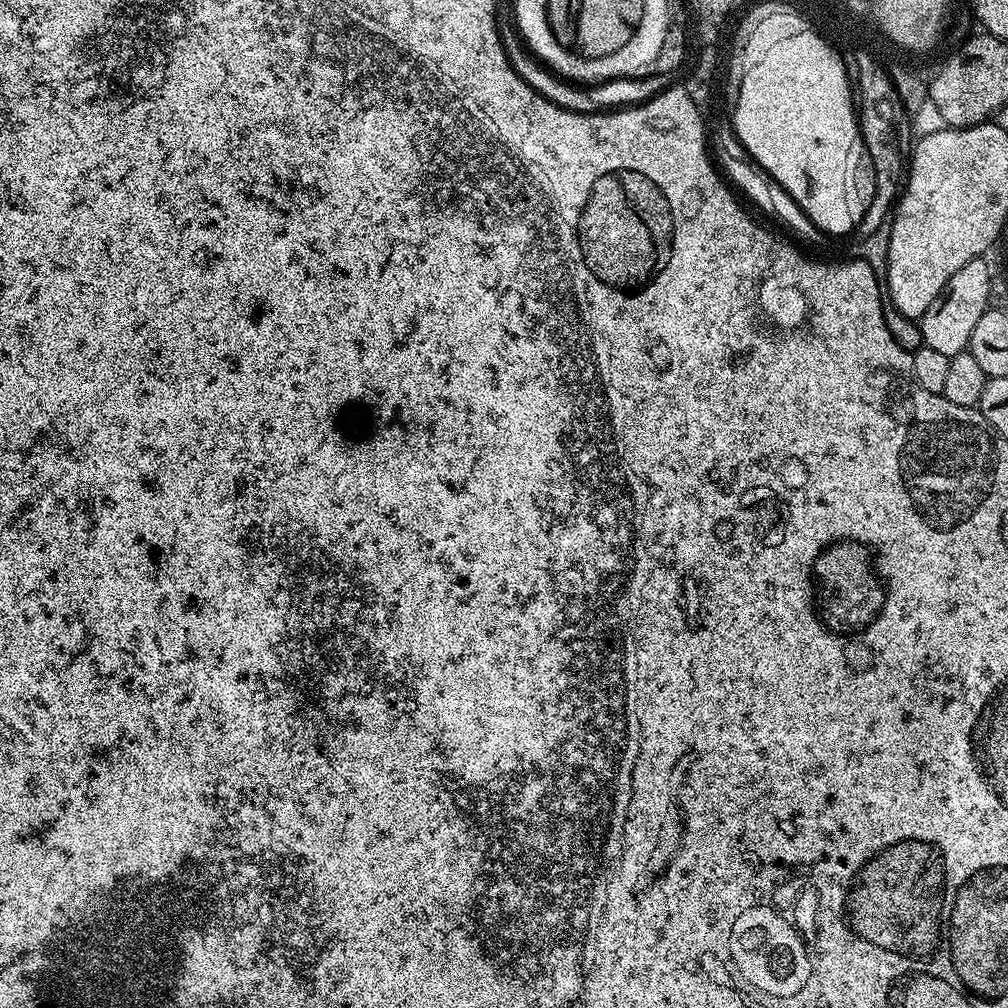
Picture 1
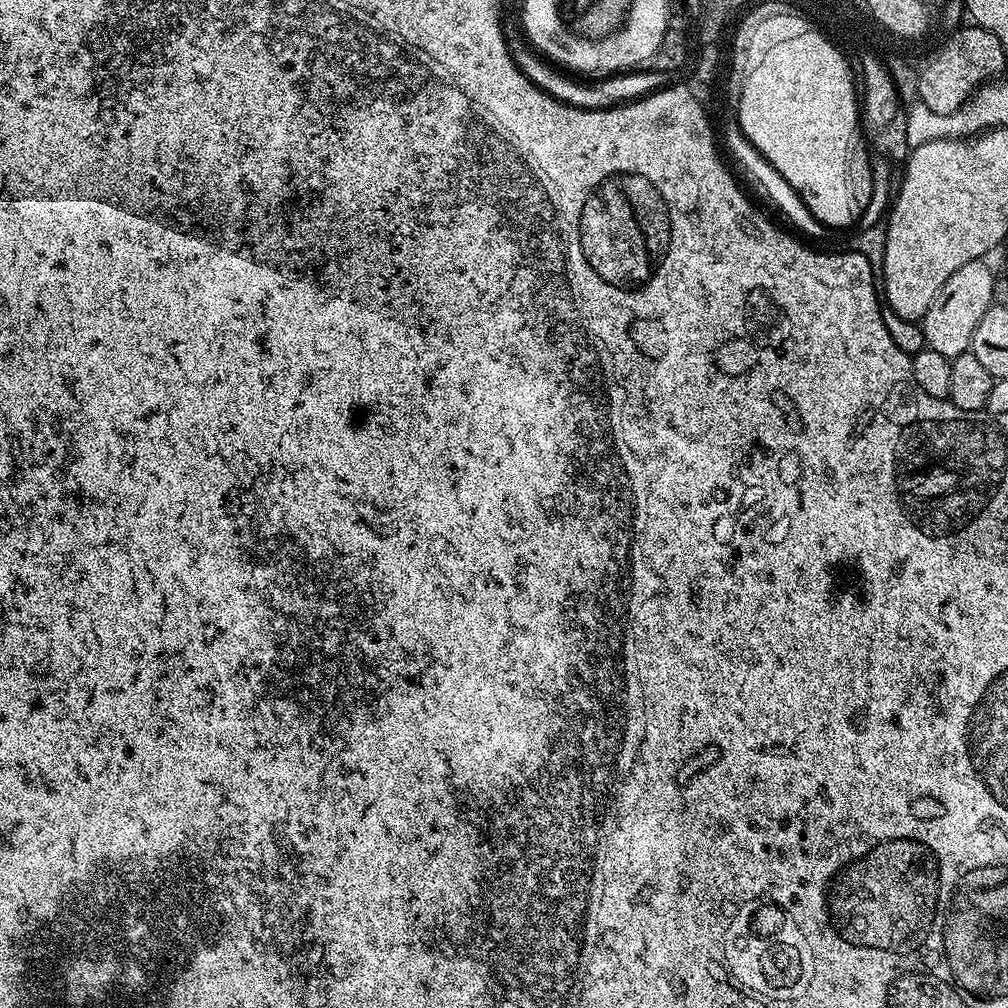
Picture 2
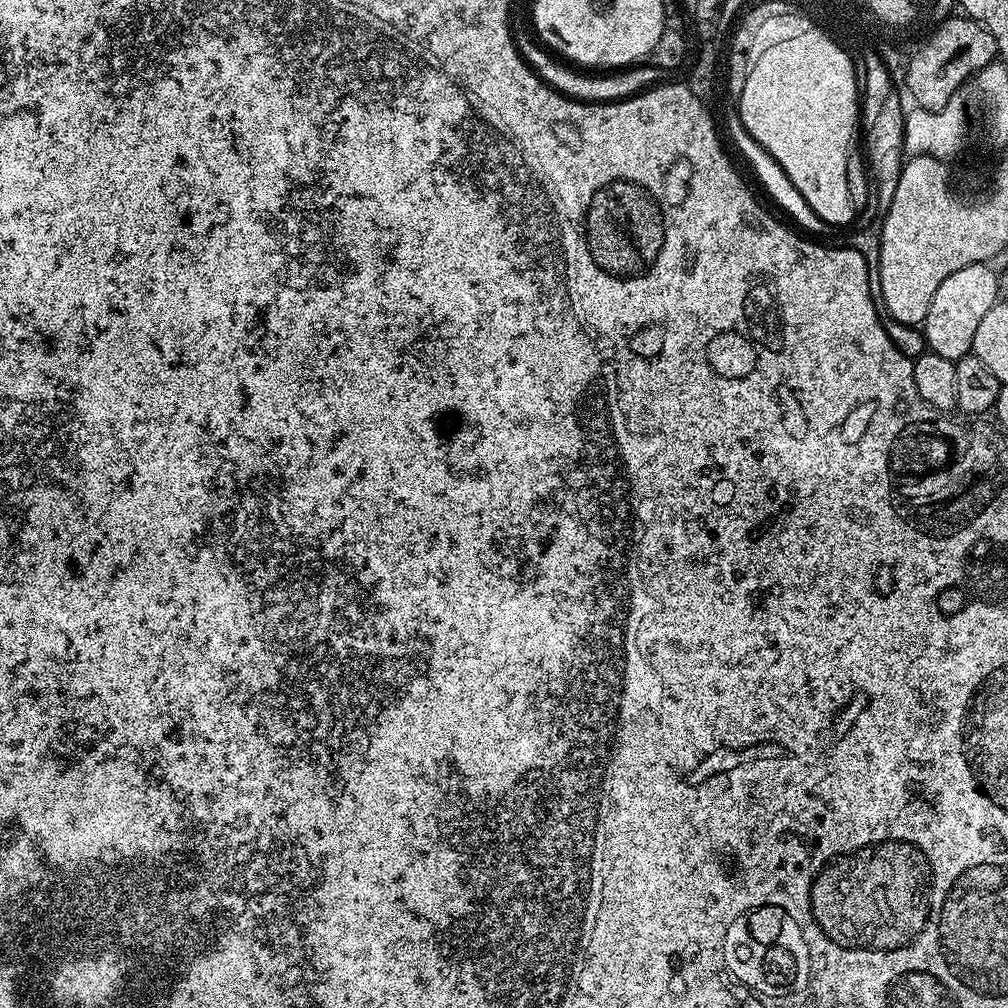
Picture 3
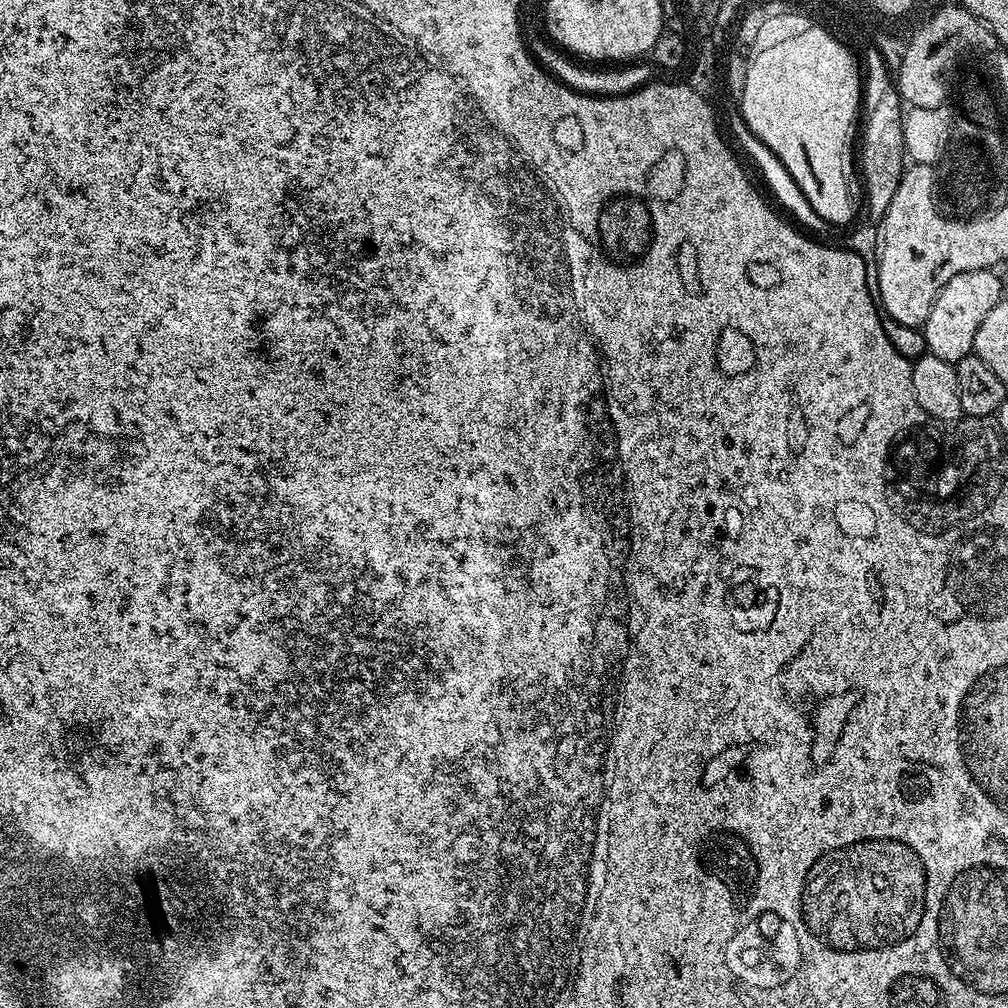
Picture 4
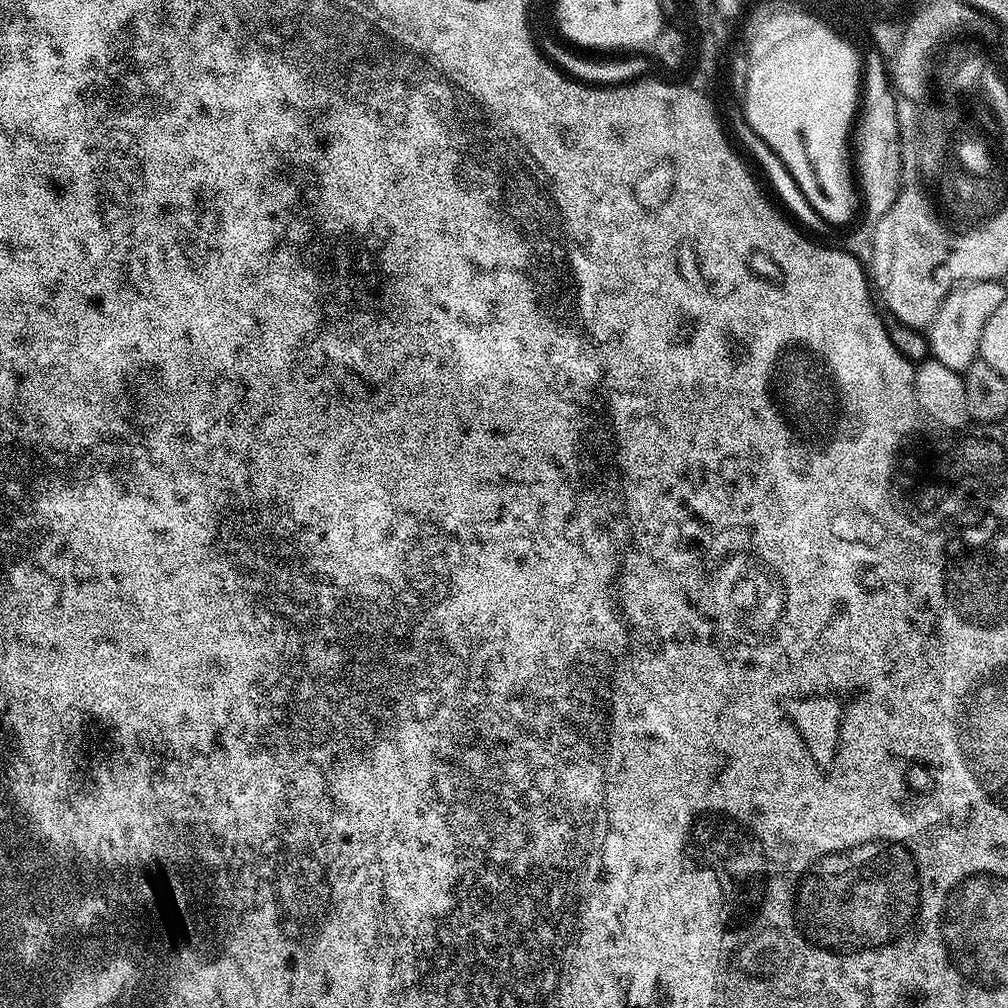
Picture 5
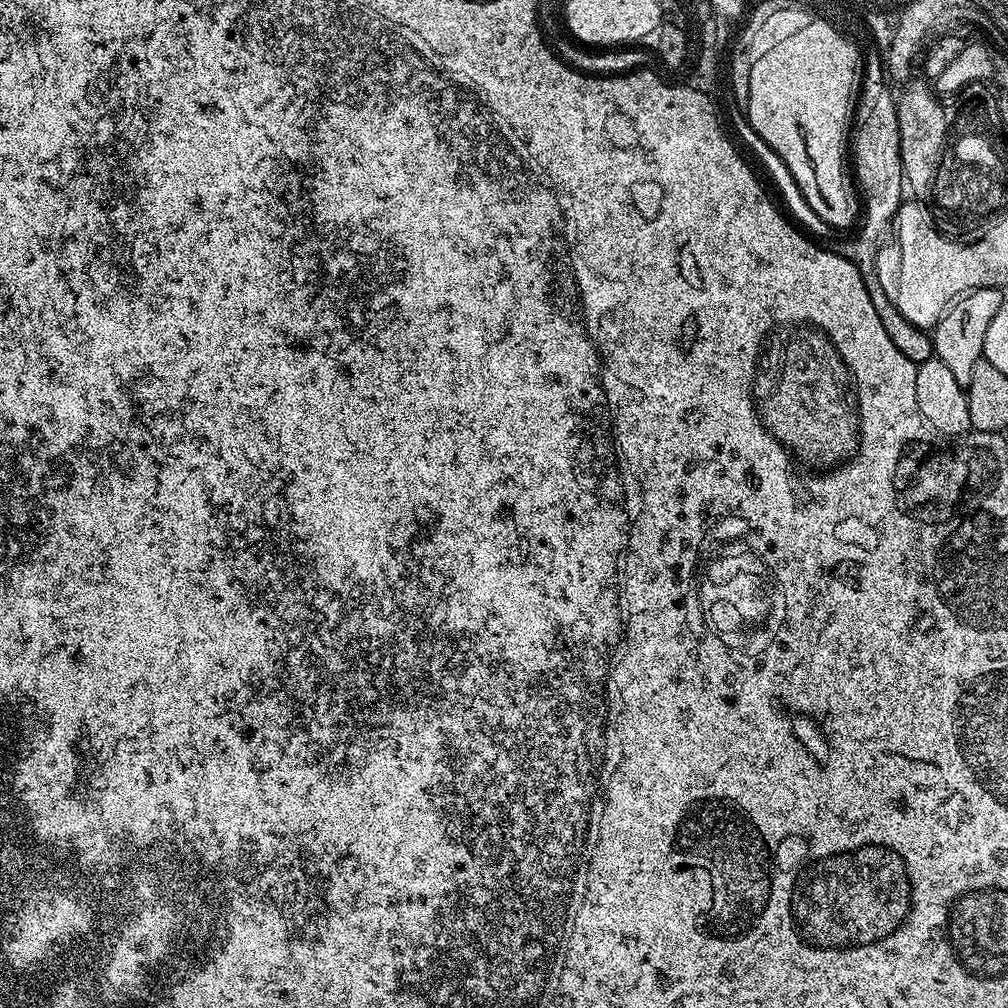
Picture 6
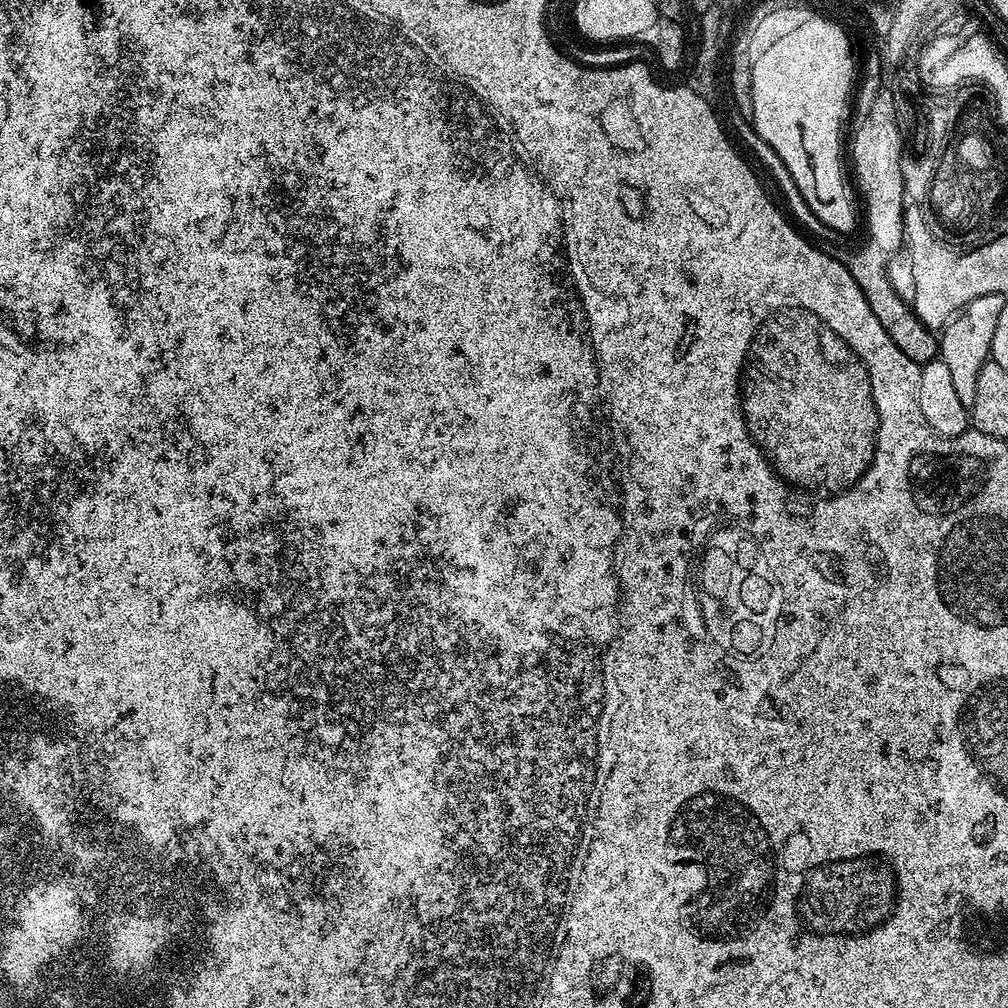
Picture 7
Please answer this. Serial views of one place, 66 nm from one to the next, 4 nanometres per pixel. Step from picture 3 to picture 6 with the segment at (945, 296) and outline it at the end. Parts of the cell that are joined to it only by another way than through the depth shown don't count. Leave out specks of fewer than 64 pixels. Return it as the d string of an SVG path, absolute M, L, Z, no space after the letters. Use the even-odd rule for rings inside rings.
M976 288L974 291L960 297L931 333L932 347L935 359L942 363L954 374L959 384L967 386L974 374L974 366L984 354L986 330L994 314L998 314L998 306L1006 299L1005 293L998 288Z

